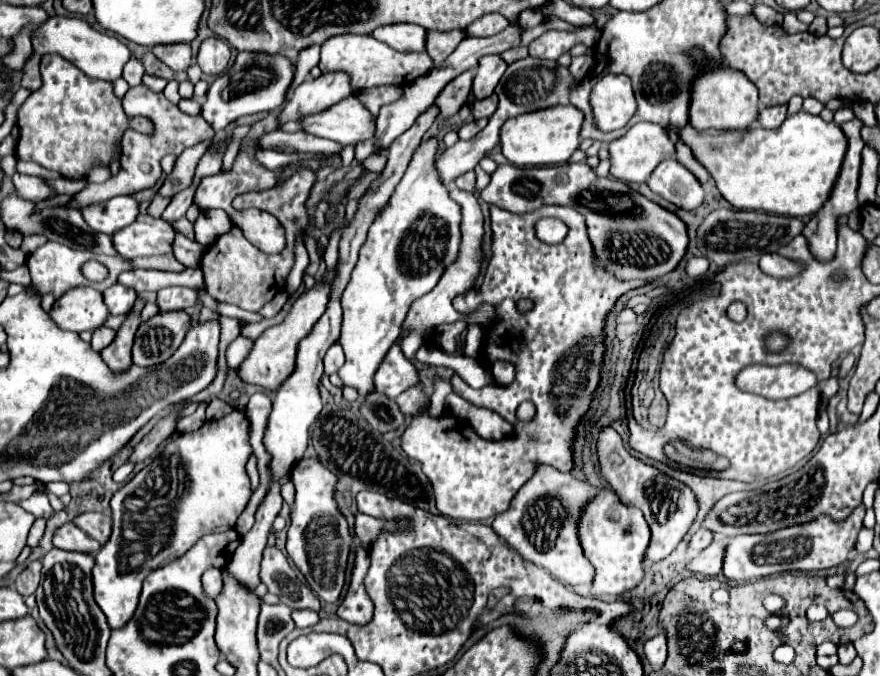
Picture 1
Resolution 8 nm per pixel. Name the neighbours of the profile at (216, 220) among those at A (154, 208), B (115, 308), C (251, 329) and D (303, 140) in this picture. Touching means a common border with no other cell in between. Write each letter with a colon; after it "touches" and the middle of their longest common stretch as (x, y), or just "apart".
A: apart
B: apart
C: apart
D: apart

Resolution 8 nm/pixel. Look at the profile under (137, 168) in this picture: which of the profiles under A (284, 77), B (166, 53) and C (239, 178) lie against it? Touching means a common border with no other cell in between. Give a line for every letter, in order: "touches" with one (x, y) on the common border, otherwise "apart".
A: touches (208, 123)
B: apart
C: apart

